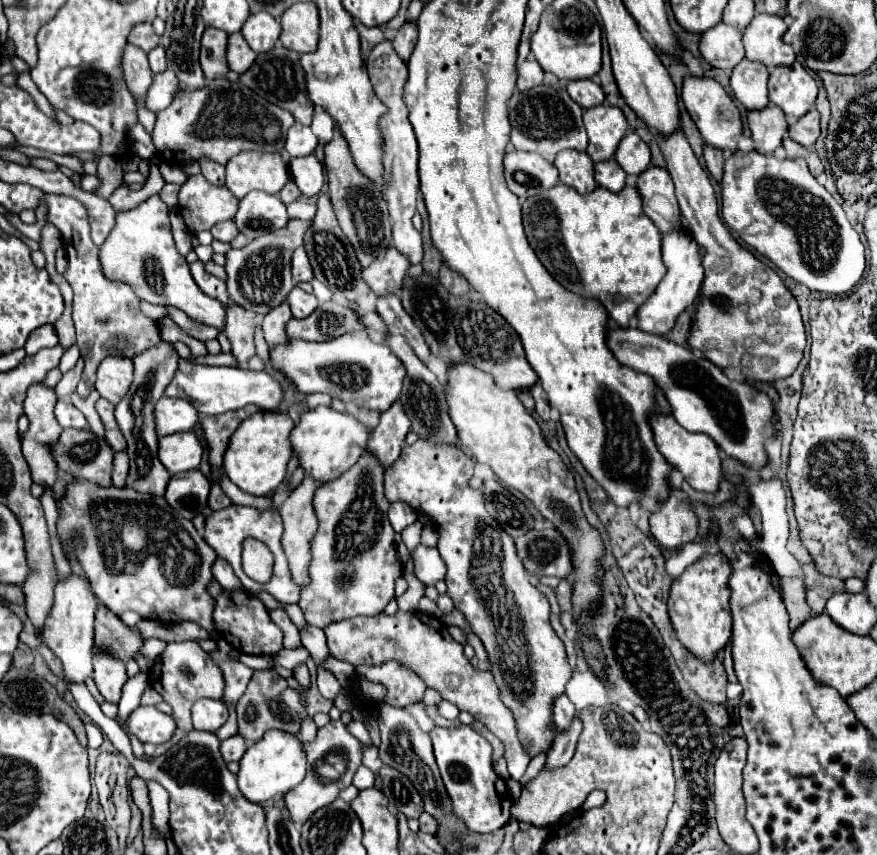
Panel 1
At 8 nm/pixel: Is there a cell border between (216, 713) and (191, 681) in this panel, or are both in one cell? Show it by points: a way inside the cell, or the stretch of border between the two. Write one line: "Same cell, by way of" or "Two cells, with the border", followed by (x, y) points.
Two cells, with the border (193, 729), (191, 716), (192, 707), (200, 699), (203, 698), (220, 699)

